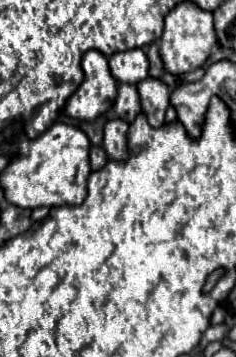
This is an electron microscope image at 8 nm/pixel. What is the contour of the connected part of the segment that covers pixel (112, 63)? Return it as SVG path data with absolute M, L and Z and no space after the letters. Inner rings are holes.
M129 49L129 51L119 51L109 57L109 67L111 75L119 83L139 83L147 79L149 71L149 61L141 49Z

